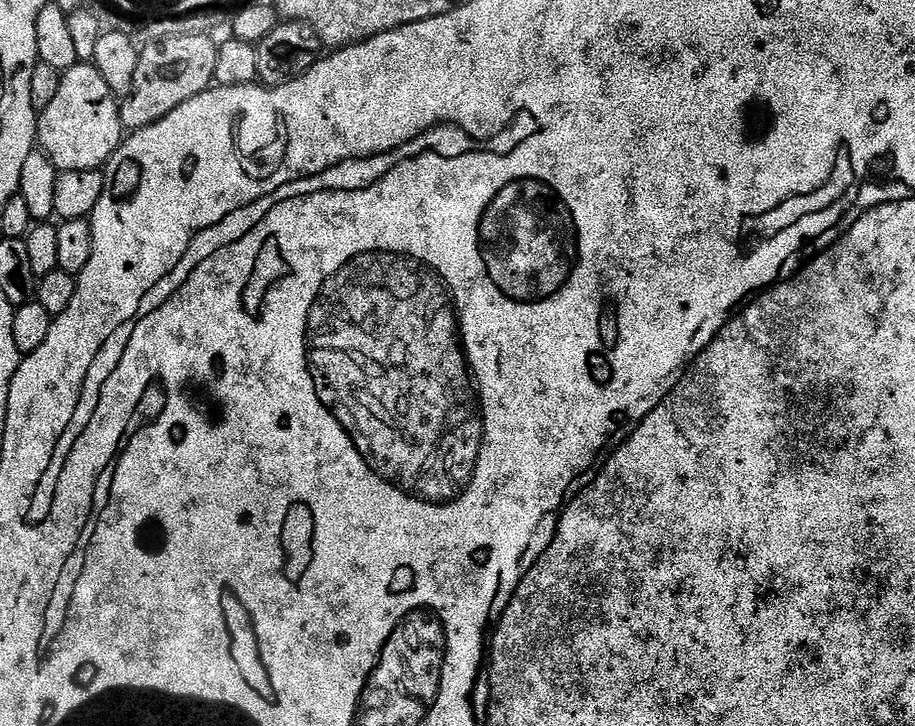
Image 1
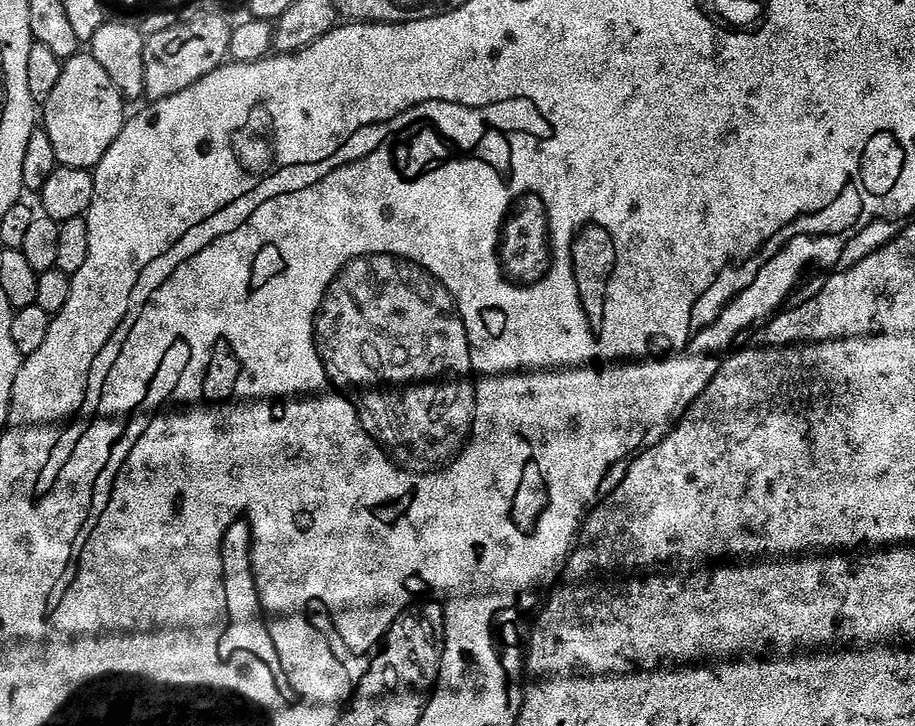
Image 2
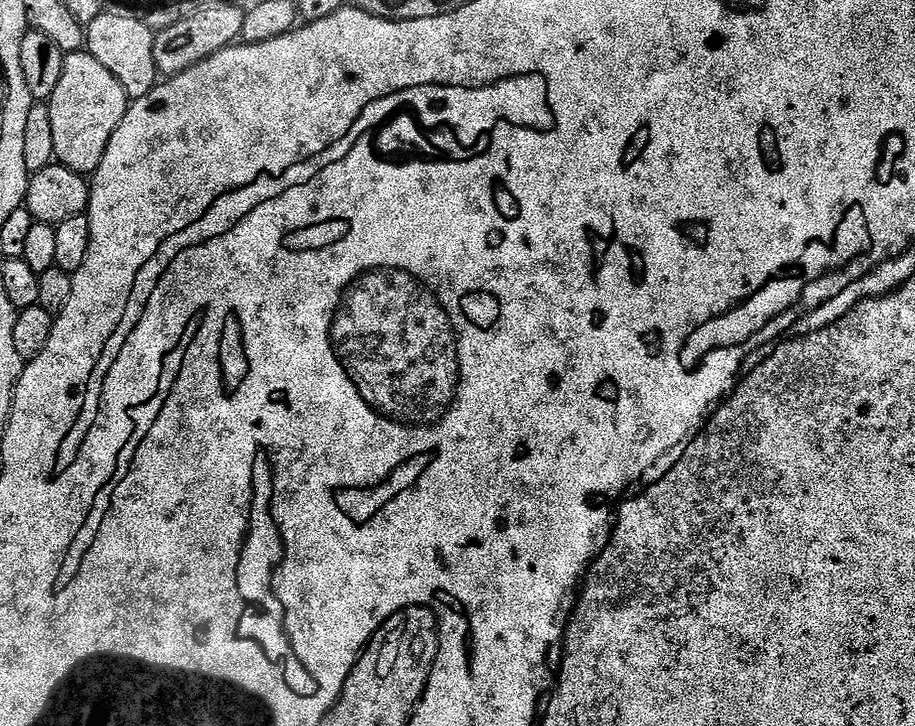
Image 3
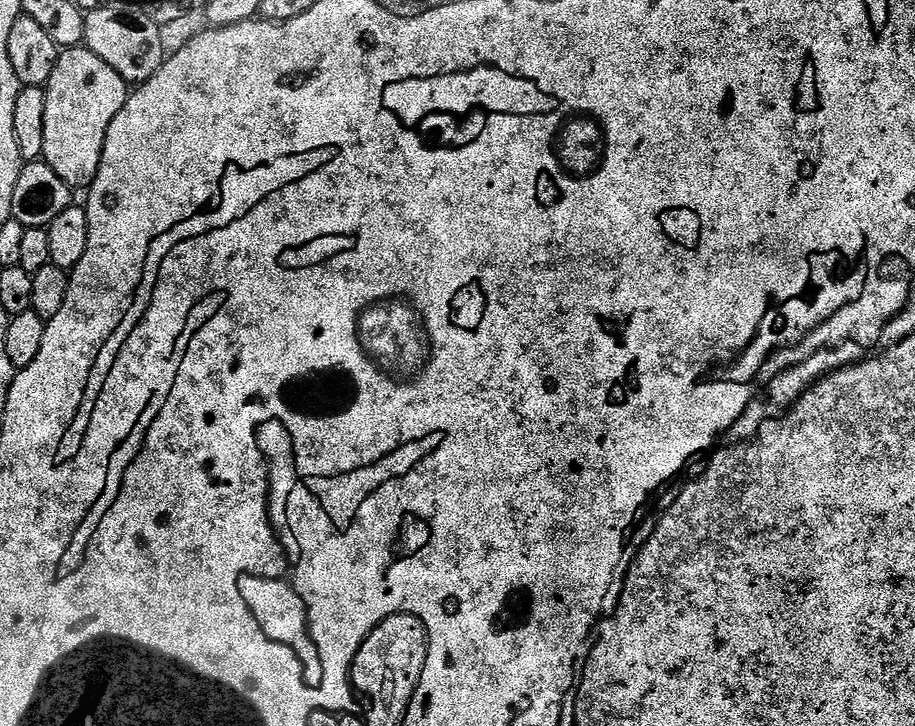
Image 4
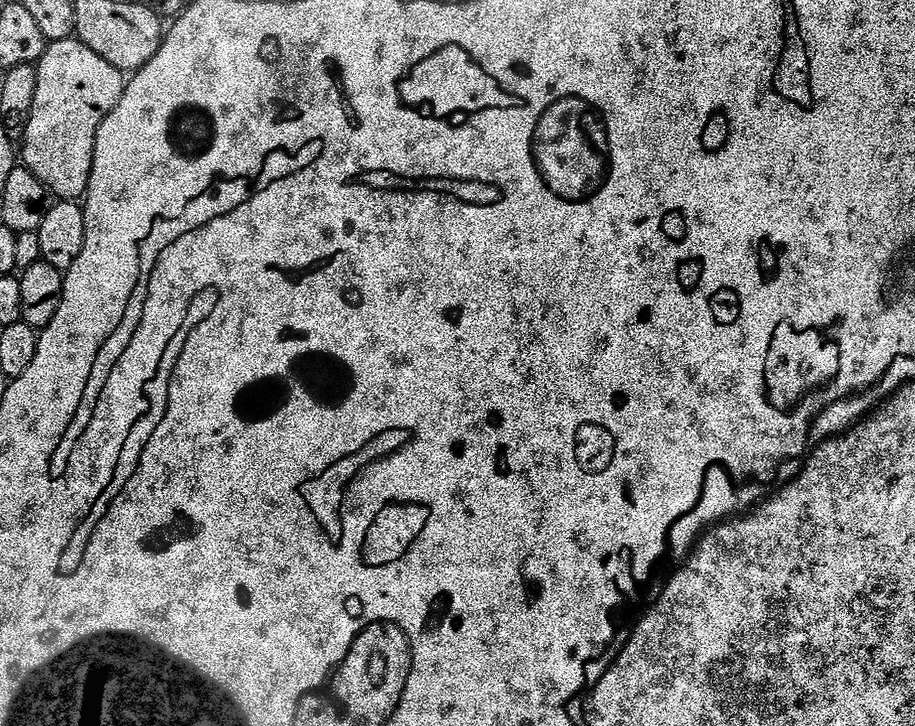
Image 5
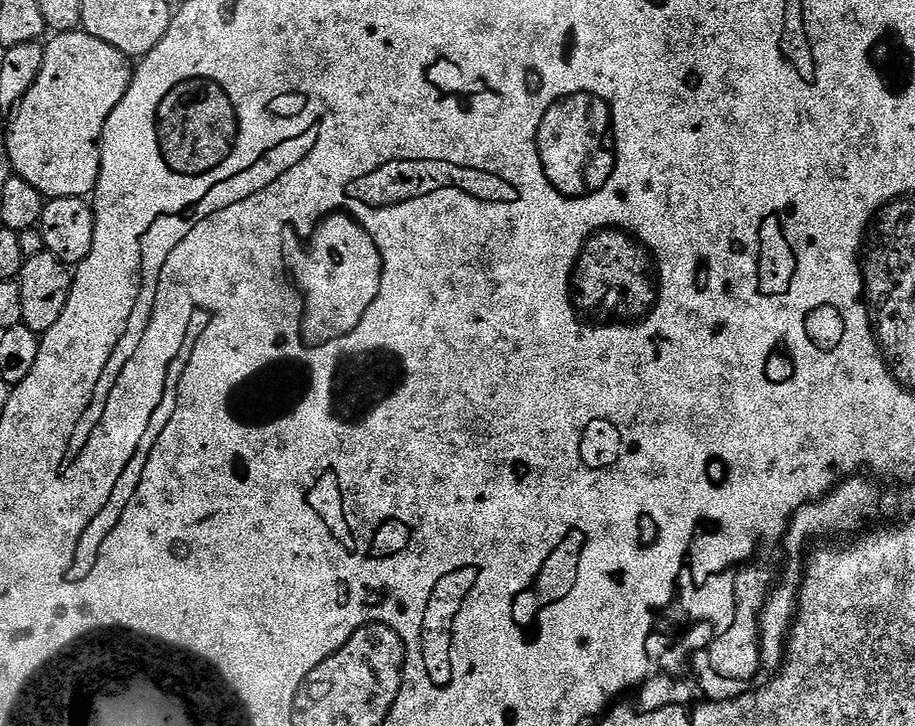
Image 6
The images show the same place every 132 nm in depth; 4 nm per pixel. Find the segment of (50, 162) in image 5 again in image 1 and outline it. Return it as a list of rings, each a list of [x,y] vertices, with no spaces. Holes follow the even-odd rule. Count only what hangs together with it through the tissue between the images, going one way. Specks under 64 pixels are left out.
[[[77,62],[61,75],[58,95],[50,101],[36,121],[39,147],[54,162],[57,173],[70,170],[100,170],[125,139],[126,129],[120,121],[120,106],[112,95],[106,78],[98,74],[91,62]]]

